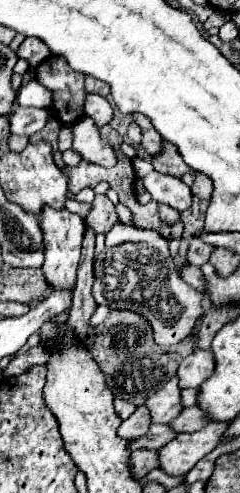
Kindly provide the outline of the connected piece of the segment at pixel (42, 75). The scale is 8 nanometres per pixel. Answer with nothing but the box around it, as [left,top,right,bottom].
[37,56,85,124]

